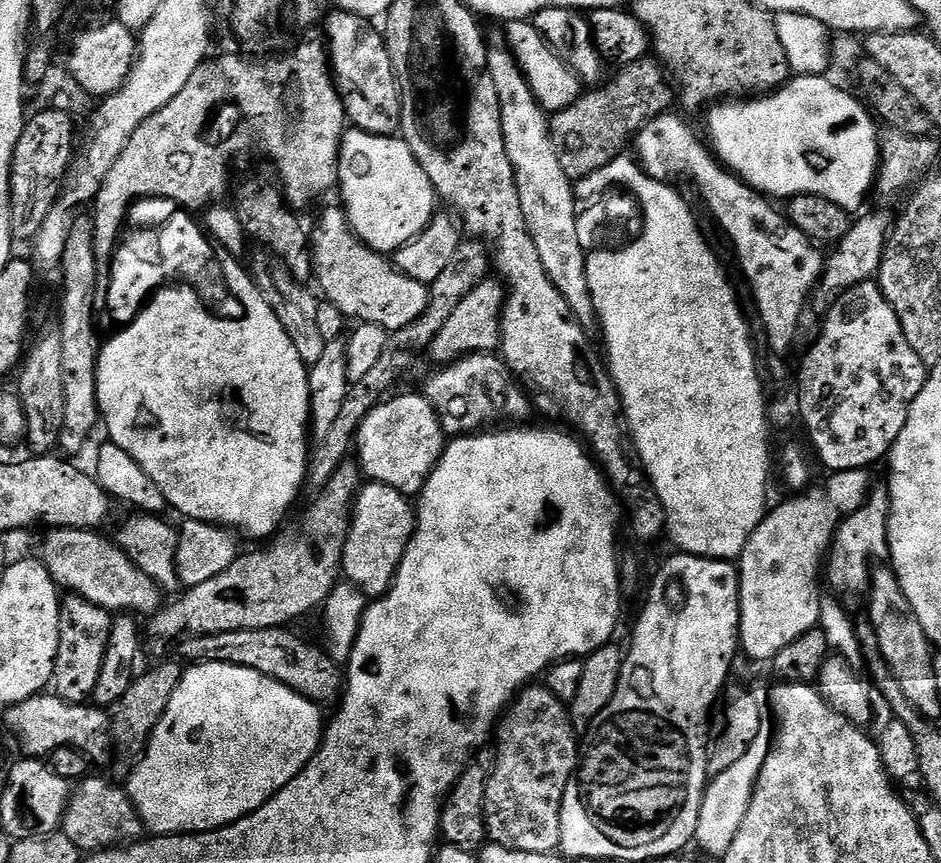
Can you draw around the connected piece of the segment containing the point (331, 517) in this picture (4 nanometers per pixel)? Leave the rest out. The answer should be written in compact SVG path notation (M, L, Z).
M345 462L337 466L334 474L328 480L327 486L315 493L317 496L313 498L312 505L305 510L296 532L290 533L289 536L277 535L271 543L264 546L269 546L269 548L262 549L260 553L252 552L249 556L241 555L230 566L226 566L226 570L222 570L222 574L210 578L210 582L201 582L200 585L187 589L181 600L176 600L170 605L167 603L147 621L147 635L149 632L150 635L157 636L160 640L177 639L176 641L179 641L183 636L188 638L209 636L230 630L282 628L292 626L295 620L302 619L307 612L314 608L319 609L328 599L330 593L336 589L336 585L341 579L340 563L348 537L348 526L356 502L356 494L361 487L362 473L359 463Z

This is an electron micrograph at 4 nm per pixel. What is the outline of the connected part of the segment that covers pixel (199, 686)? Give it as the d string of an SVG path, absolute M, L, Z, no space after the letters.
M196 662L185 667L184 677L178 682L178 690L174 690L174 698L170 698L170 706L166 706L166 714L162 714L162 722L158 722L148 743L148 749L145 750L139 763L131 769L131 772L133 771L132 777L129 778L128 784L126 783L128 797L132 800L132 805L136 808L140 819L143 820L145 829L158 836L213 832L254 814L254 810L258 810L266 802L270 802L270 798L274 798L274 794L282 791L316 756L326 727L325 721L323 719L320 721L320 712L321 709L311 700L290 690L282 682L258 674L258 670L219 664L218 662L210 662L209 664Z

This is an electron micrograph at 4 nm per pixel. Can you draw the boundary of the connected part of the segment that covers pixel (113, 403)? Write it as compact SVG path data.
M233 258L226 265L226 271L232 292L236 292L236 296L240 296L240 304L248 308L248 320L244 320L244 324L216 324L216 320L208 320L208 316L200 312L200 304L196 304L196 296L192 296L192 292L164 292L164 296L160 296L160 300L156 300L144 316L140 316L140 324L136 324L132 332L124 332L124 336L113 335L105 344L103 341L96 358L96 405L100 408L103 427L104 424L108 427L107 439L126 450L126 454L130 454L130 458L134 458L134 462L150 474L150 482L162 490L164 503L169 509L177 508L181 517L215 524L241 537L267 541L281 531L284 515L291 510L292 503L300 496L300 487L308 480L312 419L308 368L302 358L298 358L298 350L294 350L290 336L282 330L282 322L278 322L274 310L270 310L270 302L262 298L255 279L240 265L240 260Z

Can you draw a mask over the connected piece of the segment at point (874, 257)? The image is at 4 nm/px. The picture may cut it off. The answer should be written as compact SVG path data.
M868 212L857 224L855 221L849 227L848 233L840 239L840 243L827 253L824 273L820 275L818 287L810 300L811 307L831 309L832 299L843 288L855 289L861 284L869 283L879 273L884 246L888 241L888 234L892 230L893 223L891 215L888 217L884 212Z

